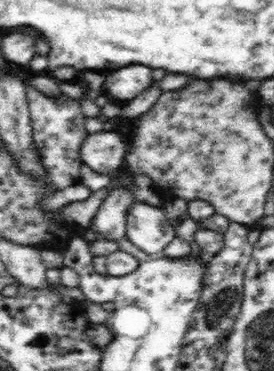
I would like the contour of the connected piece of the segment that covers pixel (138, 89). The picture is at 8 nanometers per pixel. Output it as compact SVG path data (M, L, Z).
M136 65L136 67L124 67L106 73L104 87L106 93L118 99L134 99L154 82L152 69Z

